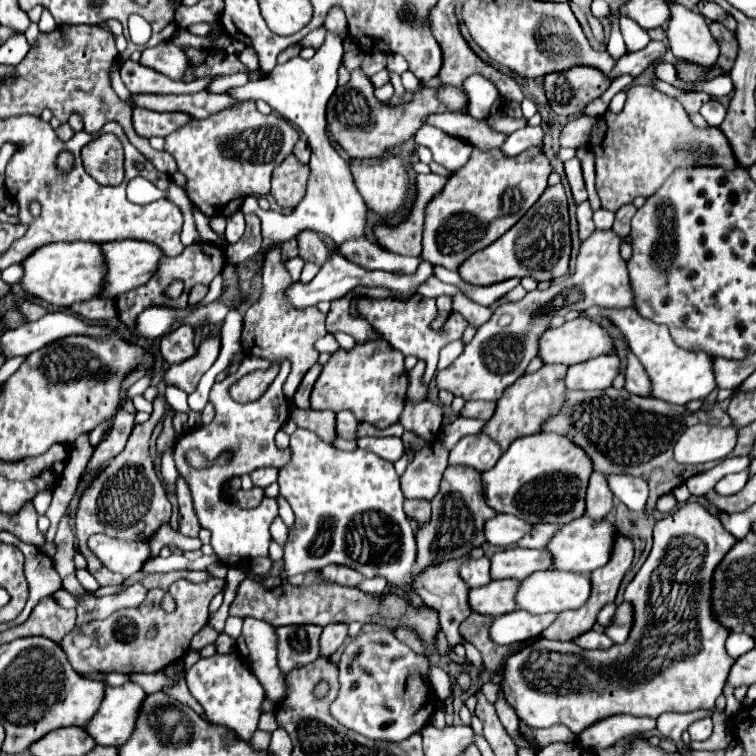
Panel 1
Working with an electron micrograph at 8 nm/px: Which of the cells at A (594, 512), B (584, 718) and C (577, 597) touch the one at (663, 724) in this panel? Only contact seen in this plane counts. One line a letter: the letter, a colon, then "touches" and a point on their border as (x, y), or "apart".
A: apart
B: touches (683, 712)
C: apart

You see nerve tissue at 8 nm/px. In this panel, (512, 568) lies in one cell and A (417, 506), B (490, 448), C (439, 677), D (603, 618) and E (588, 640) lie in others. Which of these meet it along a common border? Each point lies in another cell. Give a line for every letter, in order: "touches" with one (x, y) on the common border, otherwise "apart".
A: apart
B: apart
C: apart
D: apart
E: apart

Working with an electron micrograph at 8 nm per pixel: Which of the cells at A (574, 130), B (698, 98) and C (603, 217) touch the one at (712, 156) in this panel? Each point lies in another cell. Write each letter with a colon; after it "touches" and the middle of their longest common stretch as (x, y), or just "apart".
A: touches (591, 131)
B: touches (673, 98)
C: touches (608, 209)

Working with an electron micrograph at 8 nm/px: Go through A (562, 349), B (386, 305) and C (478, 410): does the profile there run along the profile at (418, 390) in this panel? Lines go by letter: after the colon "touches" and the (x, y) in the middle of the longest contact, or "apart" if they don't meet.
A: apart
B: touches (423, 371)
C: apart

